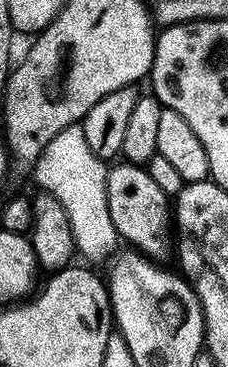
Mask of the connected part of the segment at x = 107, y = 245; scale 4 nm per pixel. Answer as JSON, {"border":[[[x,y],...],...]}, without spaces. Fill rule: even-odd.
{"border":[[[74,124],[48,143],[32,171],[40,185],[38,187],[54,196],[67,212],[75,250],[94,265],[105,264],[115,254],[116,245],[120,243],[108,207],[107,170],[107,164],[88,147],[82,127]]]}

